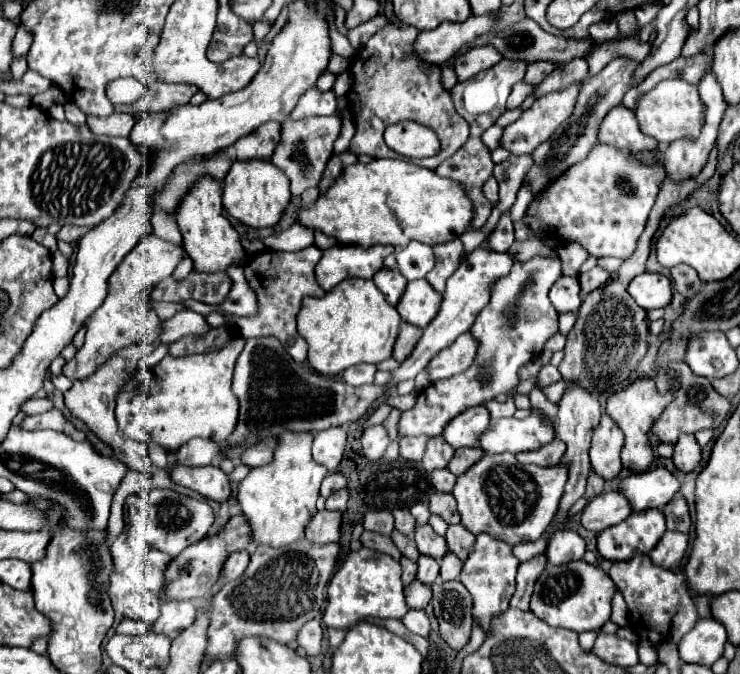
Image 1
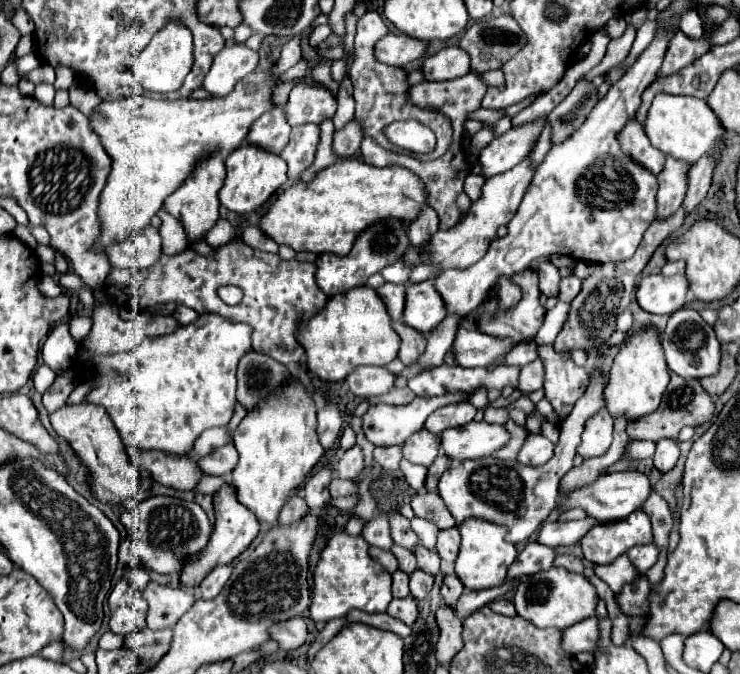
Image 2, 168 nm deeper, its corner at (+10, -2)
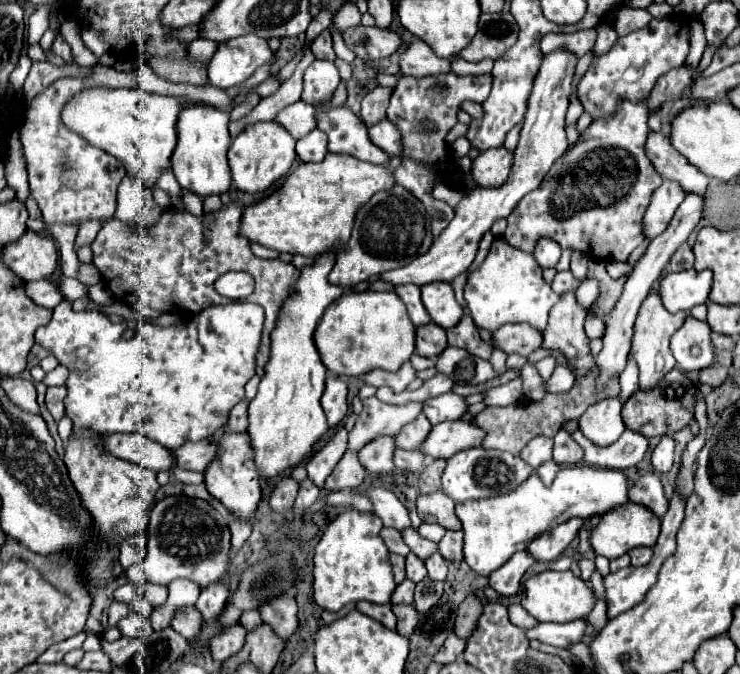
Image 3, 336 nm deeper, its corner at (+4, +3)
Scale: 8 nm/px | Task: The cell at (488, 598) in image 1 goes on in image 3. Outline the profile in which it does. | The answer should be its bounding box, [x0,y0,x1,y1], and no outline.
[456,467,628,575]

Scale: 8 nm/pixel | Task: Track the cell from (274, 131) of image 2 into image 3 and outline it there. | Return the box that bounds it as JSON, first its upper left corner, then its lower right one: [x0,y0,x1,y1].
[276,101,316,139]

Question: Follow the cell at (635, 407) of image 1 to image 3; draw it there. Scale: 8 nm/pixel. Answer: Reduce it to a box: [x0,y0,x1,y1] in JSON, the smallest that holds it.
[630,291,686,389]

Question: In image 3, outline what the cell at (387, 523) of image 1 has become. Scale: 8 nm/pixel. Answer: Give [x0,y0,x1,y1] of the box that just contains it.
[382,527,410,557]

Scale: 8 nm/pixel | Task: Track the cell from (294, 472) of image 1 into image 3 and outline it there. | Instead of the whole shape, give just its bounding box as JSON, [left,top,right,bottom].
[248,247,344,479]

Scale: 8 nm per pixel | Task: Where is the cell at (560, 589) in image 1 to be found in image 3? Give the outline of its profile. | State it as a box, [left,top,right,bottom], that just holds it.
[522,571,596,623]

